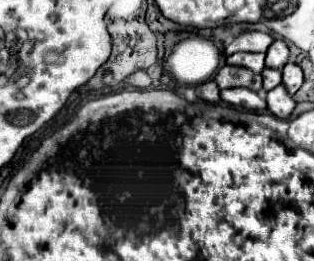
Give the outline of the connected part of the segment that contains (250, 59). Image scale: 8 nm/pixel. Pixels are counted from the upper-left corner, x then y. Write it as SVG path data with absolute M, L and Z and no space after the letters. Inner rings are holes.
M235 53L231 57L227 57L227 65L239 65L245 69L251 69L253 73L261 73L263 71L263 61L265 61L265 53Z

